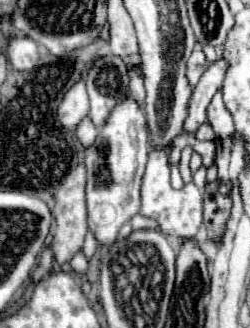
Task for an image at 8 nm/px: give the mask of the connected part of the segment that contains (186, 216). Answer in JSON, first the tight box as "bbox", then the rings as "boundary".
{"bbox":[140,150,202,244],"boundary":[[[150,150],[146,174],[142,178],[142,188],[140,188],[140,196],[142,196],[140,214],[156,220],[160,230],[166,236],[172,236],[180,244],[180,240],[184,240],[184,236],[188,236],[188,240],[196,240],[196,234],[202,226],[202,192],[196,186],[184,186],[180,190],[174,190],[170,186],[168,156],[170,156],[170,152]]]}

